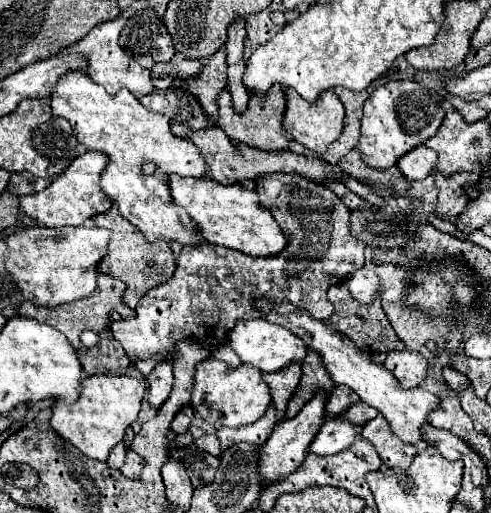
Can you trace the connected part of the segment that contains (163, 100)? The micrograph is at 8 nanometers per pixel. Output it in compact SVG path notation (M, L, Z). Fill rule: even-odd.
M182 89L168 91L152 91L152 95L140 97L140 103L150 111L164 113L170 117L170 127L176 135L186 137L190 131L212 127L208 117L204 115L198 99Z

